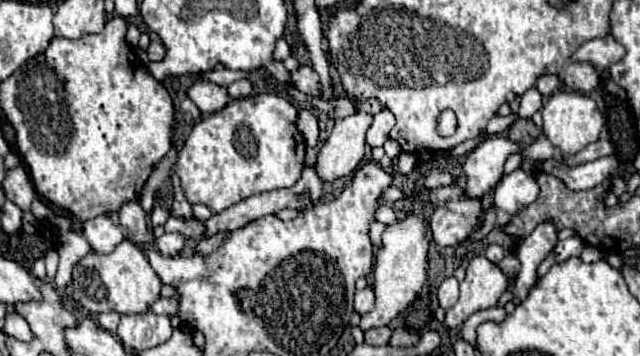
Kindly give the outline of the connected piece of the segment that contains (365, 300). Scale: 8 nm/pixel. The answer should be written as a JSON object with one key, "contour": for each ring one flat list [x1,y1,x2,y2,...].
{"contour":[[365,287,363,291,355,293,355,313,359,313,359,315,369,313,373,309,373,303,375,303,375,295,373,295,371,287]]}

